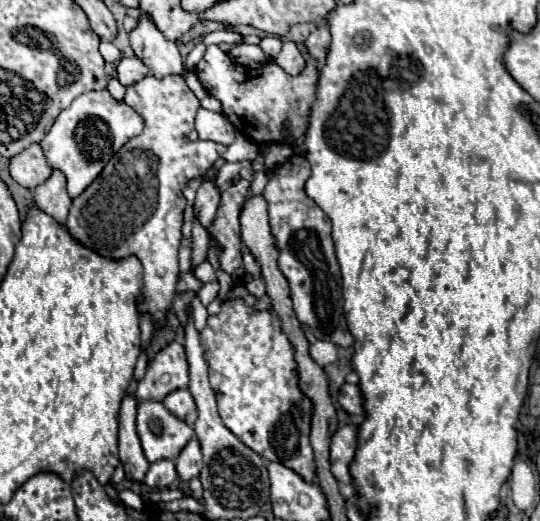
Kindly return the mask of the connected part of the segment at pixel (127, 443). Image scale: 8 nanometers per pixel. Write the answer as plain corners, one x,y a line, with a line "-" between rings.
125,395
119,411
119,459
125,467
125,475
129,479
141,481
147,473
149,461
143,455
137,431
135,431
135,415
137,415
137,399
135,395

